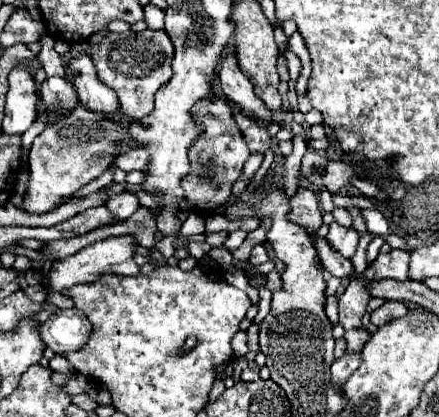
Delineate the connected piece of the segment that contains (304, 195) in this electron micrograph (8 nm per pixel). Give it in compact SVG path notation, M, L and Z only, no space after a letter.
M300 187L296 197L290 199L290 221L306 227L308 233L316 233L322 227L322 211L316 193Z

